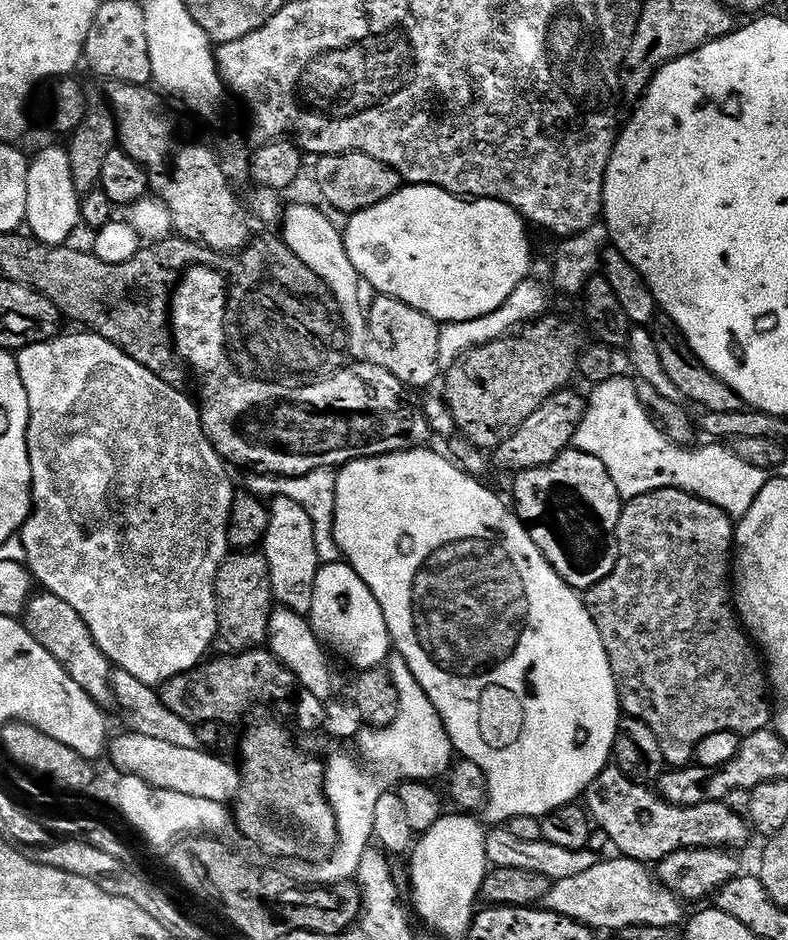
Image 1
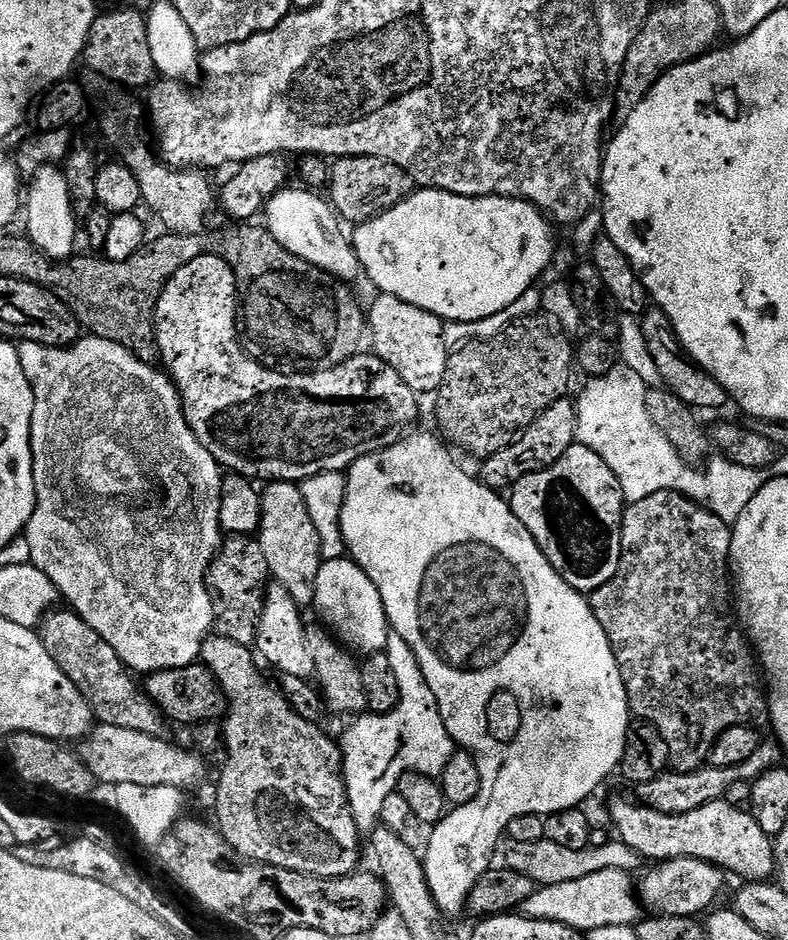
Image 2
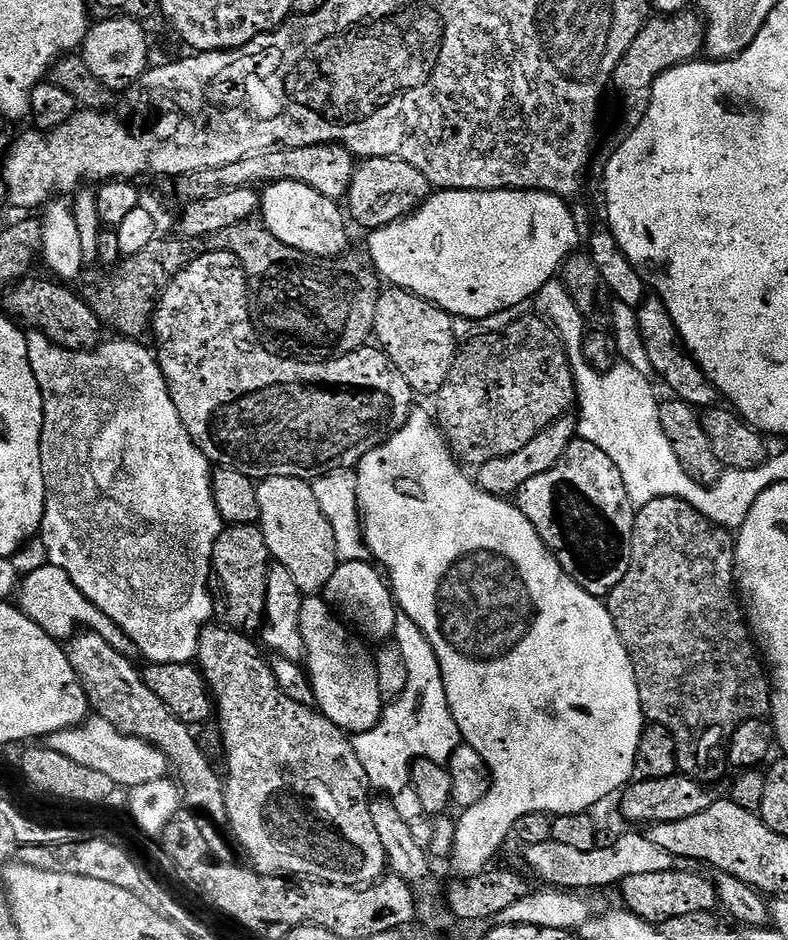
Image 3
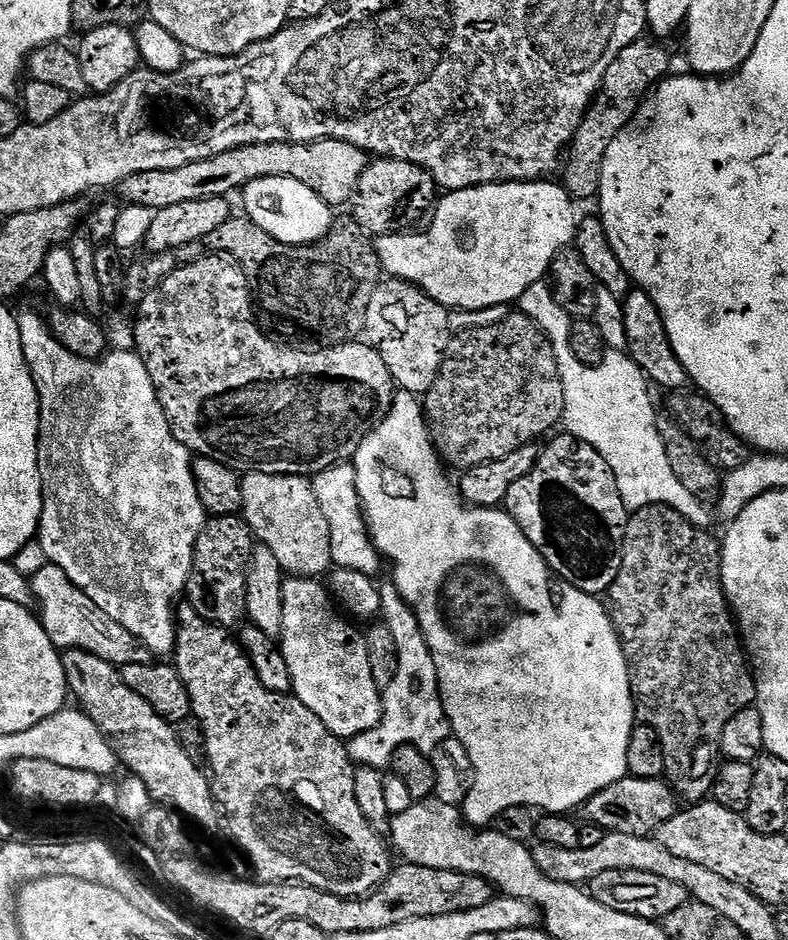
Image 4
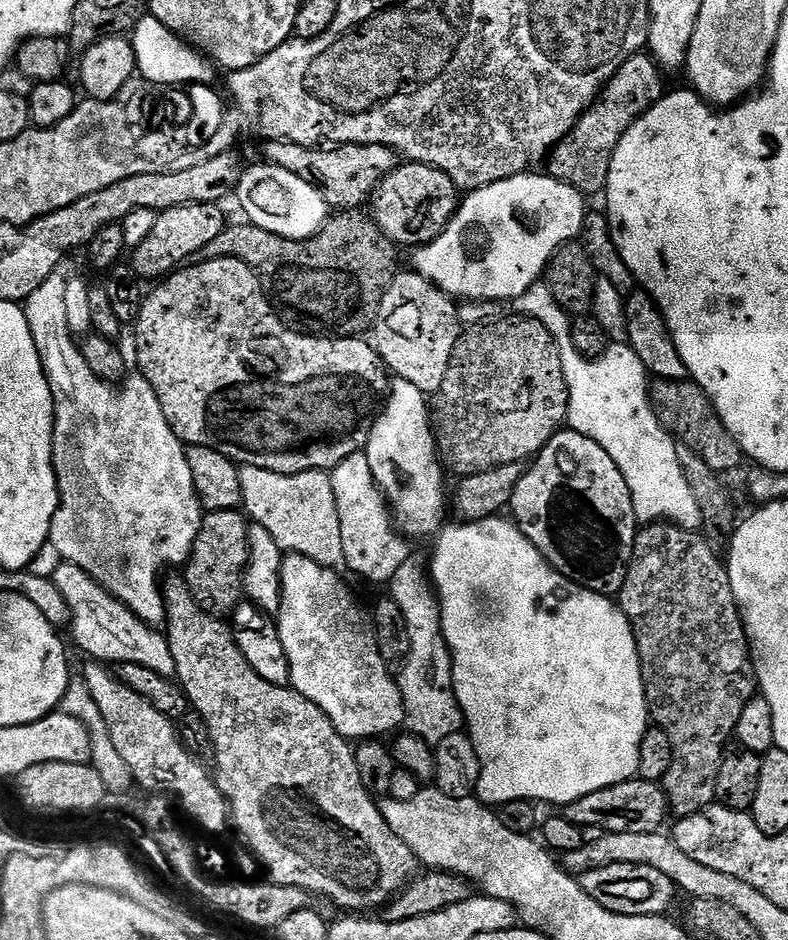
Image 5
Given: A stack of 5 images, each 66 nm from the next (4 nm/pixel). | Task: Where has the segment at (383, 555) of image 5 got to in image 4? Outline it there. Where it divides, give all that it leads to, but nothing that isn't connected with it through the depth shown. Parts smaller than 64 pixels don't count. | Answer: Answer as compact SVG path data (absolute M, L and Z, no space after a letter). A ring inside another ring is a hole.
M351 463L336 464L324 472L317 472L312 480L312 489L322 506L322 514L332 531L332 562L337 569L350 572L361 572L375 577L380 568L382 555L373 543L368 521L360 501L356 485L356 470Z

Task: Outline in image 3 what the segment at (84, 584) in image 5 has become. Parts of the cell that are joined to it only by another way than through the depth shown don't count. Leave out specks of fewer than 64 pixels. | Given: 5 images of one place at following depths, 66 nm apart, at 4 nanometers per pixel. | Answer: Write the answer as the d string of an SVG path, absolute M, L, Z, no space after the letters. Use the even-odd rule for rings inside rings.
M46 563L33 573L25 575L19 581L20 600L18 607L42 630L46 630L48 636L53 636L57 642L65 641L71 637L81 626L85 629L97 632L114 650L127 653L130 648L130 641L124 635L124 631L116 625L106 614L102 614L90 603L90 601L80 593L72 580L61 568L56 568L52 564ZM79 624L84 624L80 625ZM77 627L77 628L76 628ZM76 628L76 629L75 629Z

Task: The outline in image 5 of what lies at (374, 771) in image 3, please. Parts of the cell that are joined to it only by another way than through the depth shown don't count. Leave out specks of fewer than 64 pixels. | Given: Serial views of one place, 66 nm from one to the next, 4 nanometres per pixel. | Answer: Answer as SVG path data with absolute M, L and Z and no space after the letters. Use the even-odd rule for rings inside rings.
M411 558L406 561L390 583L391 599L398 602L402 614L406 618L406 630L408 631L408 655L406 663L403 665L404 673L399 673L398 683L404 699L404 719L407 731L413 736L421 736L423 740L435 742L461 731L464 728L464 715L452 689L452 655L448 652L444 635L440 630L440 601L430 583L429 573L425 569L423 572L416 560L416 558Z

